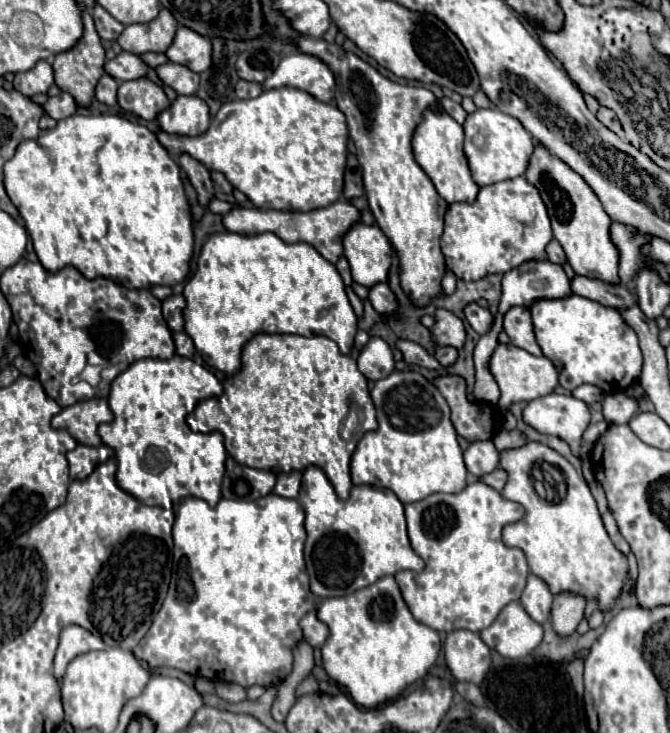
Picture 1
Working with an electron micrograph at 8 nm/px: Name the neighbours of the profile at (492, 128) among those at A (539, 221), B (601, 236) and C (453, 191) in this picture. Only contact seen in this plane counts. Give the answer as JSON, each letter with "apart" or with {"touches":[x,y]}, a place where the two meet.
{"A":{"touches":[501,181]},"B":{"touches":[529,158]},"C":{"touches":[467,158]}}

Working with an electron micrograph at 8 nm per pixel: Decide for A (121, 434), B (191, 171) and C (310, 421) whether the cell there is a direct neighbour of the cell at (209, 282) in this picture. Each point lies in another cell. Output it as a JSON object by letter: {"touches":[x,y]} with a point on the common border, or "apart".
{"A":{"touches":[207,366]},"B":"apart","C":{"touches":[287,333]}}

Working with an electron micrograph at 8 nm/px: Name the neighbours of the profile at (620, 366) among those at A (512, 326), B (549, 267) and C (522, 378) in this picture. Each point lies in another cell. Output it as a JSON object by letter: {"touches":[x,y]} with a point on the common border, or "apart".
{"A":{"touches":[533,331]},"B":{"touches":[551,297]},"C":{"touches":[555,368]}}

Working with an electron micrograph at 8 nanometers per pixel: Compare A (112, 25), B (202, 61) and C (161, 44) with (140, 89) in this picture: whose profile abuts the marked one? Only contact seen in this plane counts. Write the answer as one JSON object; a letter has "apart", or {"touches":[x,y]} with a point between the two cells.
{"A":"apart","B":"apart","C":"apart"}

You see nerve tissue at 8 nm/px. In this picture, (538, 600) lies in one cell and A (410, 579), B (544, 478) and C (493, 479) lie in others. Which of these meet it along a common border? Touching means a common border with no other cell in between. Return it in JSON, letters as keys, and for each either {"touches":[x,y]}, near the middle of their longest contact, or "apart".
{"A":{"touches":[524,587]},"B":{"touches":[543,581]},"C":"apart"}

